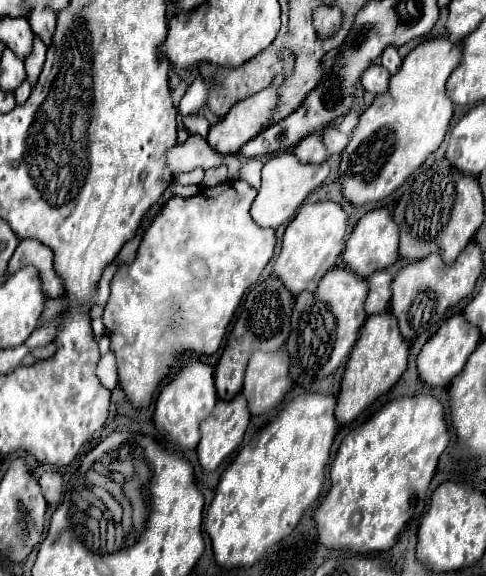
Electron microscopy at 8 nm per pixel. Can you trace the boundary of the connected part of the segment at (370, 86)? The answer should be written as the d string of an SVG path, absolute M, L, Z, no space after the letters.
M371 64L363 78L361 78L361 84L363 84L363 90L365 92L371 92L371 94L383 94L387 90L387 84L389 84L389 78L391 74L381 66L381 64Z

